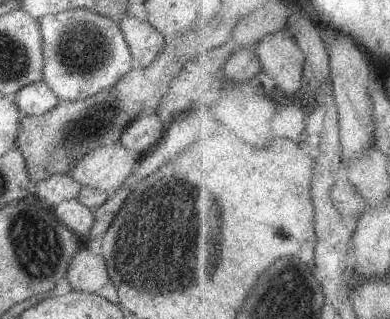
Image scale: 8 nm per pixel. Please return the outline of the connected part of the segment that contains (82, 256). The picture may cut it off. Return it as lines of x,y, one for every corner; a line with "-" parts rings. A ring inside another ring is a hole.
79,249
69,262
67,282
73,291
97,292
110,282
105,259
88,249

